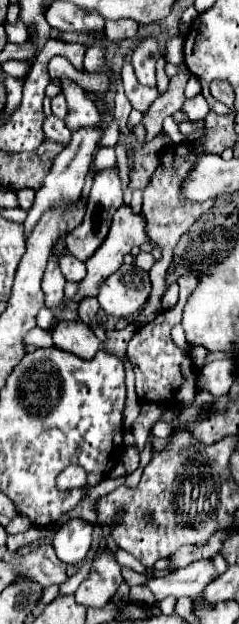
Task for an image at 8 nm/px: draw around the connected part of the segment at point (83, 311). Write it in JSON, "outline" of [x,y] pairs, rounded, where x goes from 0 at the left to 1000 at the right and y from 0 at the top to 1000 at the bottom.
{"outline":[[[402,478],[343,481],[343,487],[335,487],[335,513],[351,519],[368,519],[427,548],[444,548],[444,529],[410,516],[410,497],[418,497],[418,490],[410,490],[410,481]]]}

